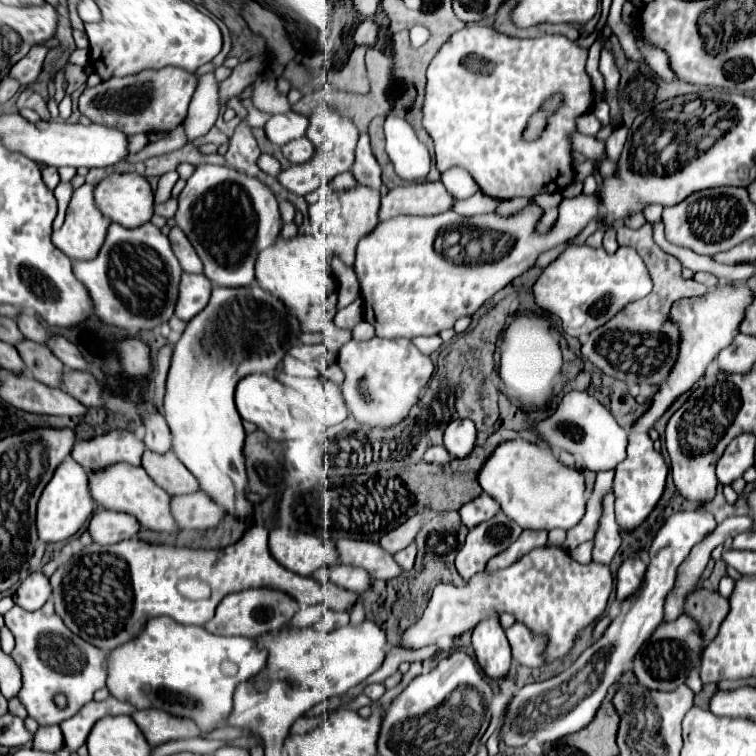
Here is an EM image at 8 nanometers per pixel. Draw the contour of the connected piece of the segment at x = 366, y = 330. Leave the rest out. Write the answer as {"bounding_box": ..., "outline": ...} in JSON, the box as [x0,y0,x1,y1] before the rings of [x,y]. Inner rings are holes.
{"bounding_box":[351,322,375,340],"outline":[[[359,322],[351,330],[351,334],[353,334],[353,340],[371,340],[375,336],[375,330],[373,330],[373,326],[369,322]]]}

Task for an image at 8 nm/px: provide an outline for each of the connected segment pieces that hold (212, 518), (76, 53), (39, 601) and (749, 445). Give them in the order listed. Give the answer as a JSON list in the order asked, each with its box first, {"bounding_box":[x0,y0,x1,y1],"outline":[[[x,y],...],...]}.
[{"bounding_box":[171,490,223,530],"outline":[[[197,490],[191,494],[171,496],[171,514],[179,528],[207,530],[221,522],[223,510],[203,490]]]},{"bounding_box":[61,48,89,70],"outline":[[[75,48],[75,50],[71,52],[71,56],[69,56],[68,62],[61,70],[65,70],[68,64],[77,64],[77,66],[85,66],[85,64],[88,64],[88,59],[89,59],[88,48],[85,49]]]},{"bounding_box":[13,572,51,610],"outline":[[[31,572],[15,590],[13,600],[25,610],[39,610],[51,596],[49,578],[41,572]]]},{"bounding_box":[717,434,755,484],"outline":[[[739,434],[731,440],[725,448],[723,456],[717,462],[717,478],[721,484],[731,484],[731,480],[741,478],[743,472],[753,466],[755,462],[755,436],[753,434]]]}]

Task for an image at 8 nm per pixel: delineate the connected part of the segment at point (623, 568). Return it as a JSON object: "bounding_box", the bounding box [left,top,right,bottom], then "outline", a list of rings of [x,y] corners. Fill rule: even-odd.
{"bounding_box":[615,558,645,600],"outline":[[[641,558],[623,560],[615,576],[617,578],[617,586],[615,586],[617,600],[625,600],[625,596],[631,596],[641,586],[643,574],[645,574],[645,564]]]}

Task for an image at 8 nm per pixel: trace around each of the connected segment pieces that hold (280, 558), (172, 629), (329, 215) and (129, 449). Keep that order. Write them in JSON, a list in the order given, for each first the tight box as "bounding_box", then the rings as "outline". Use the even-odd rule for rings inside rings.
[{"bounding_box":[268,530,337,576],"outline":[[[270,530],[268,546],[271,556],[283,568],[301,576],[311,576],[319,566],[331,566],[337,562],[333,542],[298,530]]]},{"bounding_box":[105,616,265,728],"outline":[[[157,616],[137,638],[109,652],[105,660],[107,690],[137,710],[163,708],[193,718],[199,728],[213,728],[229,716],[237,684],[259,674],[265,660],[265,650],[259,650],[253,638],[215,636],[201,626],[183,626],[169,616]]]},{"bounding_box":[309,186,379,264],"outline":[[[357,186],[353,190],[345,190],[345,192],[325,192],[323,198],[309,206],[309,216],[311,216],[311,224],[313,224],[313,234],[321,236],[327,244],[327,248],[331,248],[335,254],[339,254],[339,258],[345,264],[355,262],[355,248],[359,244],[359,240],[367,234],[371,234],[377,226],[379,226],[379,190],[367,188],[367,186]]]},{"bounding_box":[73,430,145,470],"outline":[[[109,430],[91,440],[79,440],[73,446],[73,460],[85,470],[99,470],[113,462],[129,462],[139,466],[145,444],[129,430]]]}]

